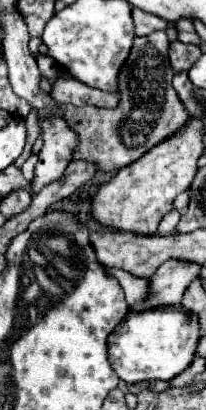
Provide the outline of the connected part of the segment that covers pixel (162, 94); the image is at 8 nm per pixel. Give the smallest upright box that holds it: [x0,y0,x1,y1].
[57,31,189,173]

